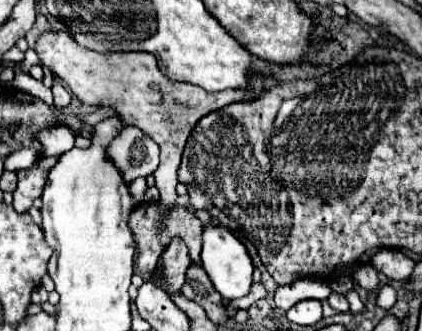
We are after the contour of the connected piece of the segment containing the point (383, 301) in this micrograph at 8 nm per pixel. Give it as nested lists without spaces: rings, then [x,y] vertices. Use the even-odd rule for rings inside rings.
[[[385,284],[377,292],[377,304],[385,311],[389,311],[390,308],[395,304],[396,300],[397,292],[389,284]]]

